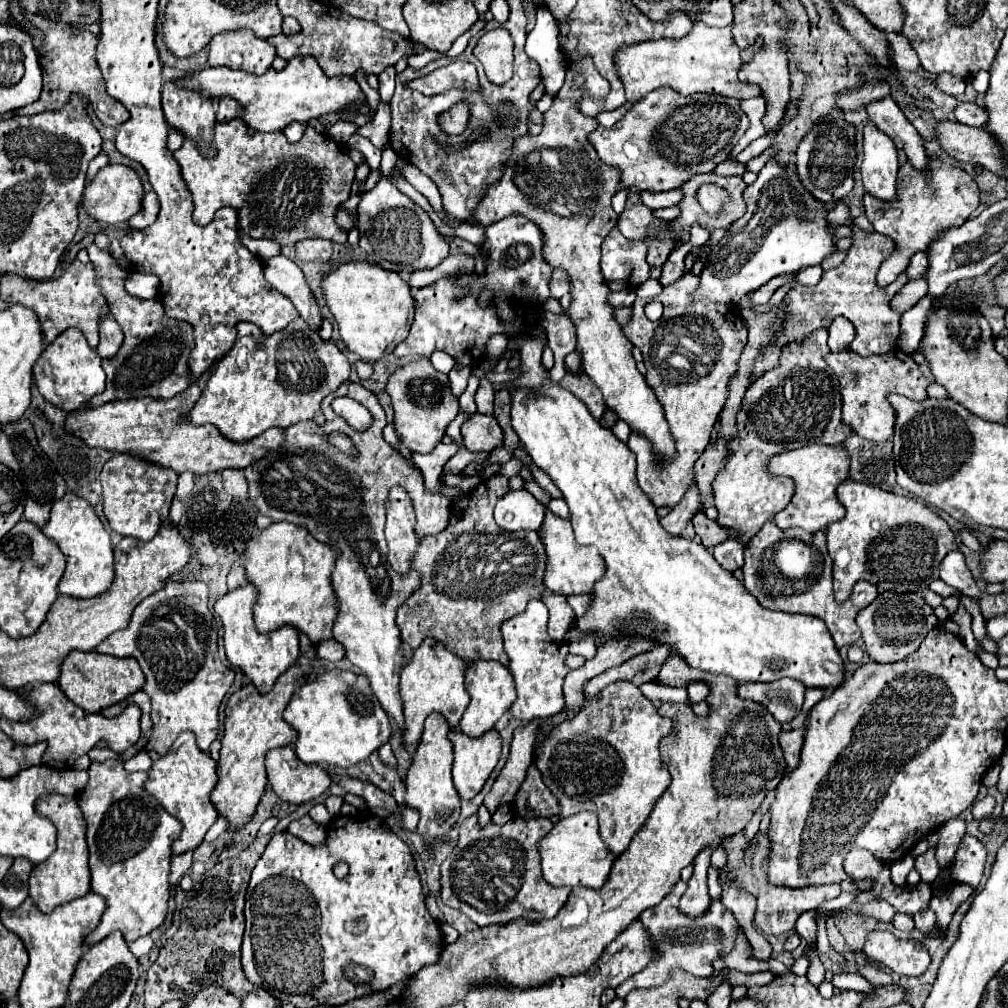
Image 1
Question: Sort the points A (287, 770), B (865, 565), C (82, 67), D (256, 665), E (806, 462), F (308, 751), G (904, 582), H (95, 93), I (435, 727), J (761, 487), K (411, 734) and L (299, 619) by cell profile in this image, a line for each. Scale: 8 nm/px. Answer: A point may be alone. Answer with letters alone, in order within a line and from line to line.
A
B G
C H
D
E
F
I
J
K
L

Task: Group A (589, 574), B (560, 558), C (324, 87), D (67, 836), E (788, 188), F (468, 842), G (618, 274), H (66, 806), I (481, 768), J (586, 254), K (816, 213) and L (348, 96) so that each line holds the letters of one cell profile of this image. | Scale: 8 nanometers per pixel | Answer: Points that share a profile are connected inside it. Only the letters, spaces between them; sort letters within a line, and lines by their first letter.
A B
C L
D H
E K
F
G
I
J

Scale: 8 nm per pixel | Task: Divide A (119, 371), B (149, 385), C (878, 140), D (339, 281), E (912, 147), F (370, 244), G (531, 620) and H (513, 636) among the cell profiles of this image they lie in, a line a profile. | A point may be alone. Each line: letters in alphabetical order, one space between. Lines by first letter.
A B
C
D
E
F
G H

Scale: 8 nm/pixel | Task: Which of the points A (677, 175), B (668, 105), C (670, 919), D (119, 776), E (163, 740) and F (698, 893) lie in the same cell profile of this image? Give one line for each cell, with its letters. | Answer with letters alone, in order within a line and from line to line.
A B
C
D
E
F

